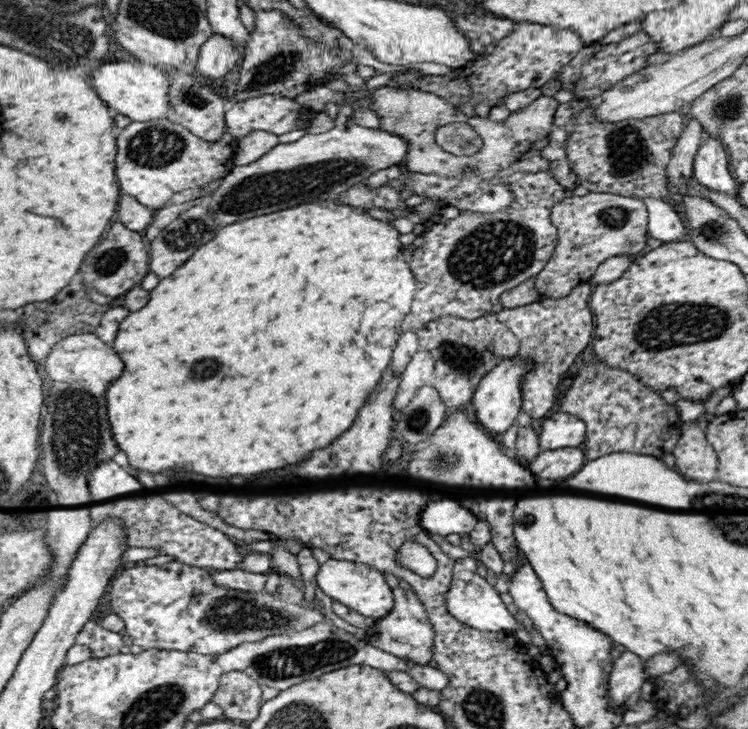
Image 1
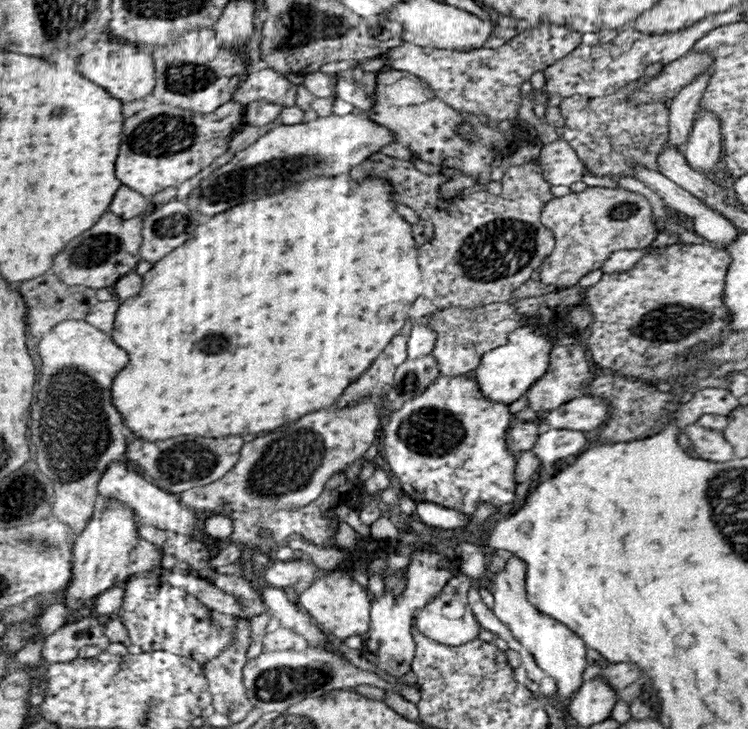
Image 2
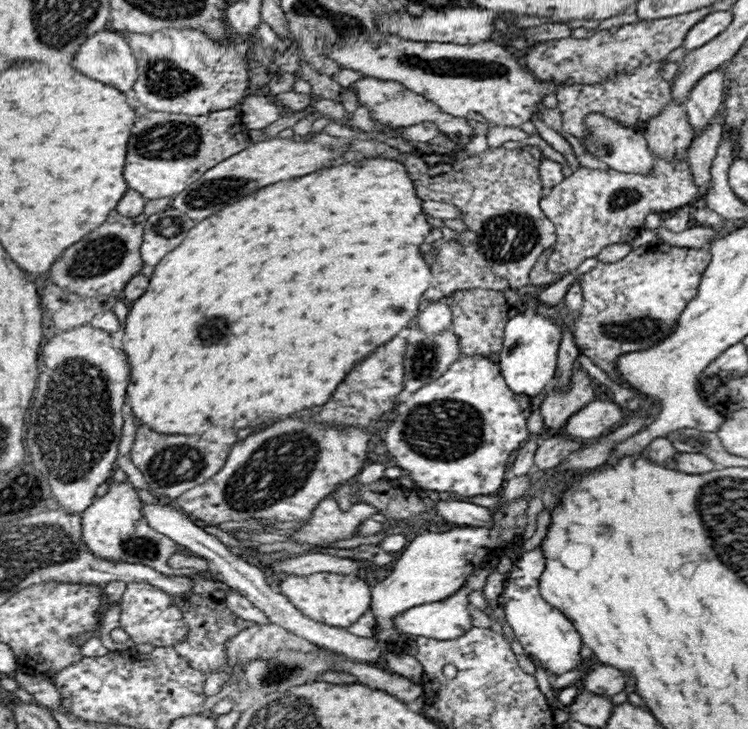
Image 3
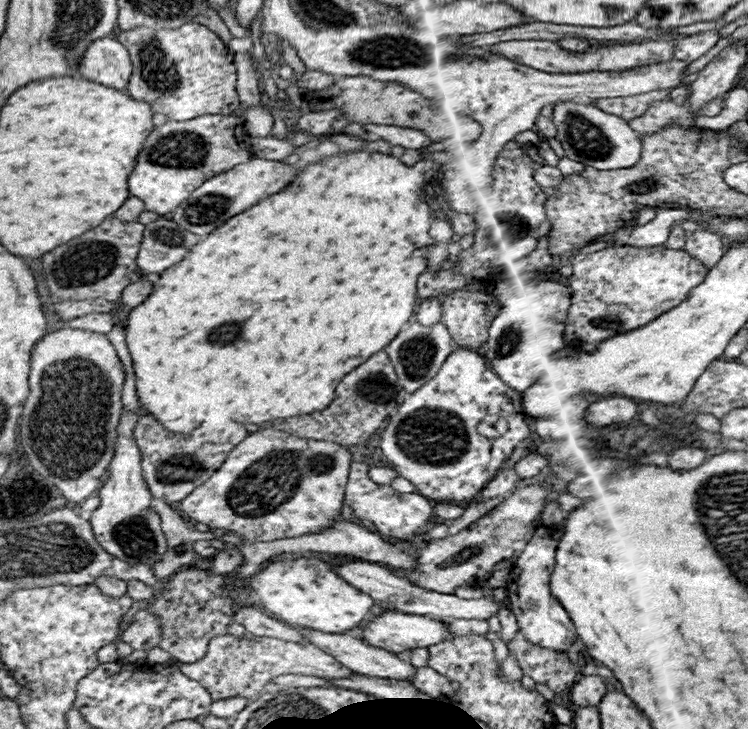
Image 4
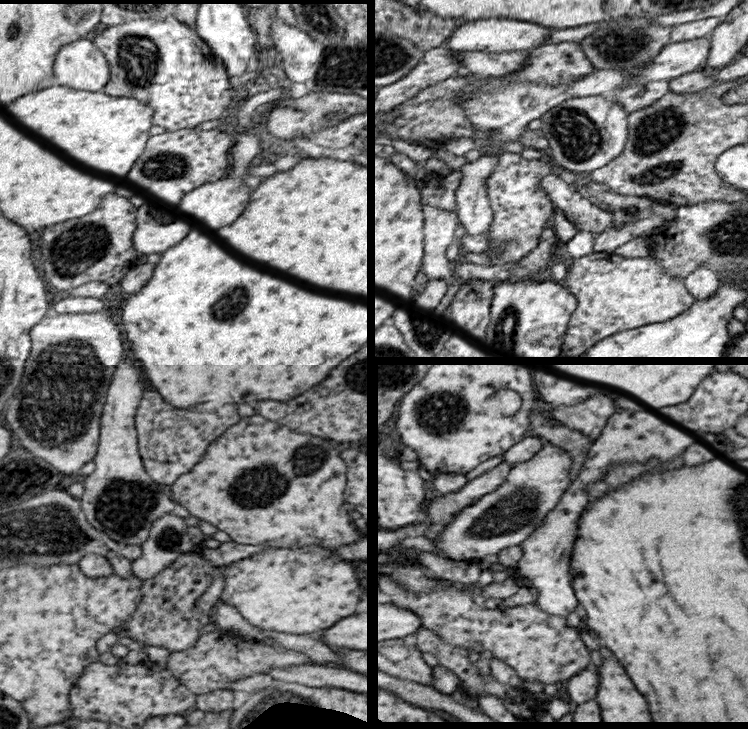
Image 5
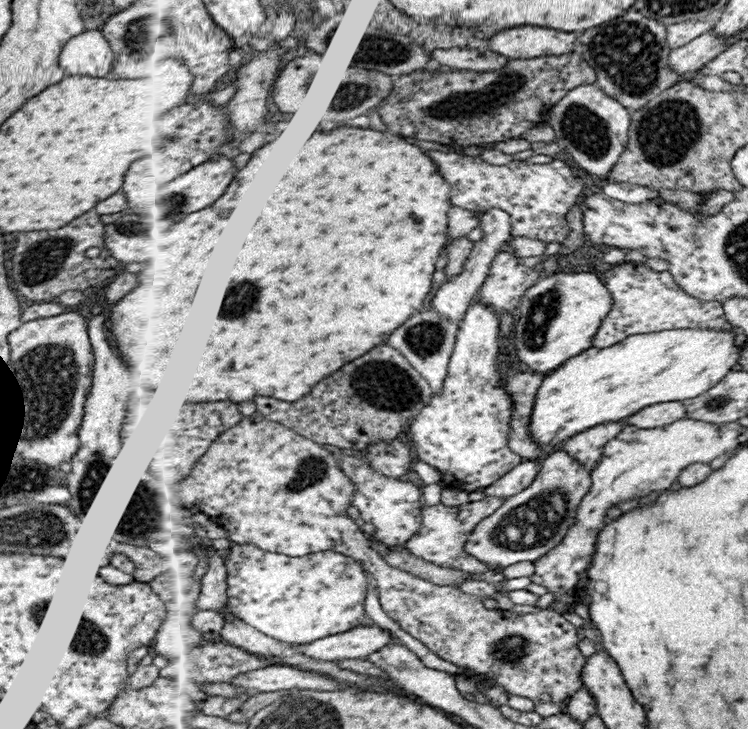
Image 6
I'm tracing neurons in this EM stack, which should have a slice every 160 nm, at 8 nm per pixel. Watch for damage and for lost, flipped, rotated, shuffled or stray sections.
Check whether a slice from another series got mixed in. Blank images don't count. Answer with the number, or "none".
none

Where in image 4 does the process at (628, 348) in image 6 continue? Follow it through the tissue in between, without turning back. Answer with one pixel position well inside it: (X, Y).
(661, 361)

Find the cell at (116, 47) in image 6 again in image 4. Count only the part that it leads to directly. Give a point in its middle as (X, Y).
(182, 73)

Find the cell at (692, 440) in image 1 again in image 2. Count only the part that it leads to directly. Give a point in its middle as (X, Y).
(711, 445)

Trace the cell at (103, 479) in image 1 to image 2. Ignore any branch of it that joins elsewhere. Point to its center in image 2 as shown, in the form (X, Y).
(154, 507)

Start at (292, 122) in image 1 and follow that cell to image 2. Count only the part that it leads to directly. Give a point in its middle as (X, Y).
(268, 85)

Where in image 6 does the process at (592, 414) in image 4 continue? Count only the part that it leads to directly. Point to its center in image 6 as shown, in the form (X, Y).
(663, 414)

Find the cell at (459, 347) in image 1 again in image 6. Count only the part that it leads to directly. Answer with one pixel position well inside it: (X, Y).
(508, 279)

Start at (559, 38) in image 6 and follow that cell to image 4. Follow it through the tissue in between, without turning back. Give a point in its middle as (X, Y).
(464, 17)

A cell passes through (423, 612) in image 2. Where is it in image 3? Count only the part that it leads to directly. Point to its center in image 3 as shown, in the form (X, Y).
(447, 620)

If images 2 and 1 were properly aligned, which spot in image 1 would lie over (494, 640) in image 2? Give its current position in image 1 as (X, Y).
(509, 626)

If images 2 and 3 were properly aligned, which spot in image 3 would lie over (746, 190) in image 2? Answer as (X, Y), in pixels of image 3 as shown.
(738, 184)

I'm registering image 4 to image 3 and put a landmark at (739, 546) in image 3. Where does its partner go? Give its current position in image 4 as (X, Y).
(734, 536)

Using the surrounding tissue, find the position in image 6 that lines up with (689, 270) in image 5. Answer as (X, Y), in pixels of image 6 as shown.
(727, 279)

